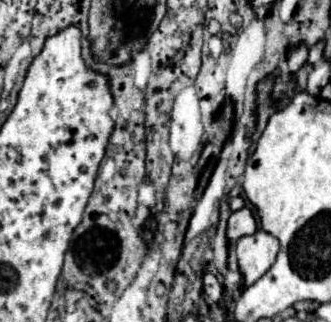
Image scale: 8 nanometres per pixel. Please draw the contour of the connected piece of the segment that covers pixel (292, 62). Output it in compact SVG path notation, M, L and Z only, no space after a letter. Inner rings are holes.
M298 46L296 50L292 50L292 54L288 56L288 68L292 74L296 74L304 64L306 64L306 58L308 58L308 50L306 46Z

